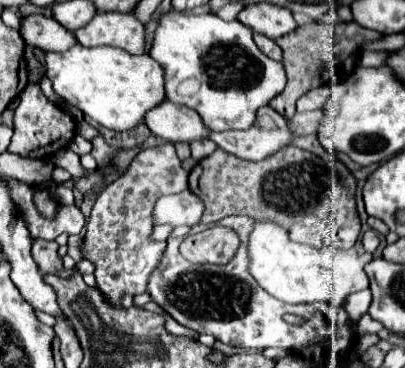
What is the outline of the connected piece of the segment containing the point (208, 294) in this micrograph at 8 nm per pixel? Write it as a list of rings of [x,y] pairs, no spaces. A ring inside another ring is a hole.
[[[229,216],[223,218],[219,222],[221,226],[227,226],[231,230],[237,232],[241,244],[237,248],[237,254],[231,258],[231,262],[217,266],[217,264],[193,264],[189,260],[185,260],[179,254],[179,244],[183,238],[169,238],[167,240],[167,248],[163,252],[163,260],[159,262],[159,268],[155,268],[155,272],[151,274],[151,280],[147,282],[147,294],[151,296],[153,302],[157,302],[171,318],[175,318],[179,324],[195,330],[197,334],[213,334],[219,342],[229,344],[229,346],[239,346],[239,348],[247,348],[247,350],[265,350],[271,346],[279,346],[279,348],[287,348],[287,350],[295,350],[301,352],[303,348],[311,346],[311,344],[319,344],[325,338],[335,338],[335,330],[331,326],[331,322],[319,312],[319,310],[311,310],[311,304],[285,304],[279,302],[277,298],[269,296],[247,272],[247,234],[251,232],[251,224],[253,220],[247,216]],[[283,314],[295,314],[305,318],[305,322],[301,326],[291,326],[283,320]]]

